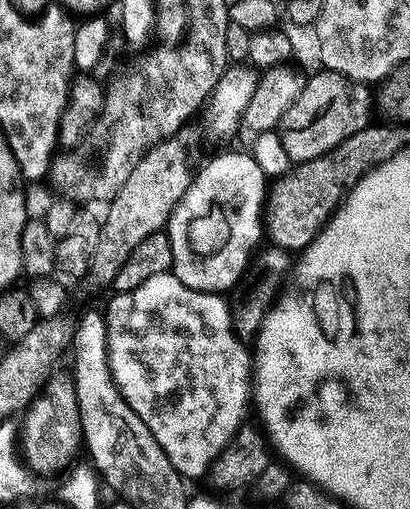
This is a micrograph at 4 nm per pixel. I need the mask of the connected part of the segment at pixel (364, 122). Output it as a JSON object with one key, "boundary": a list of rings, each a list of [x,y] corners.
{"boundary":[[[320,71],[306,79],[299,98],[291,102],[279,125],[283,150],[287,150],[287,158],[293,164],[302,164],[327,154],[339,146],[339,142],[351,138],[351,134],[359,134],[359,130],[370,127],[371,124],[369,111],[374,111],[375,100],[371,92],[365,89],[368,87],[338,72]]]}

